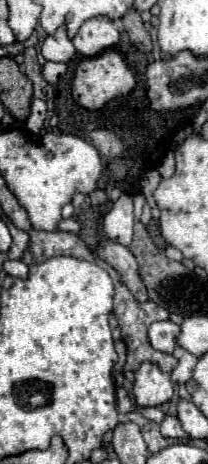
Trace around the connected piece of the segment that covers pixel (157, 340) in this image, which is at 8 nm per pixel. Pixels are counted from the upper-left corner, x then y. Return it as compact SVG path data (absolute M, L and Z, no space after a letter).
M159 321L149 327L149 341L157 351L173 353L177 347L177 337L181 333L181 327L173 321Z

